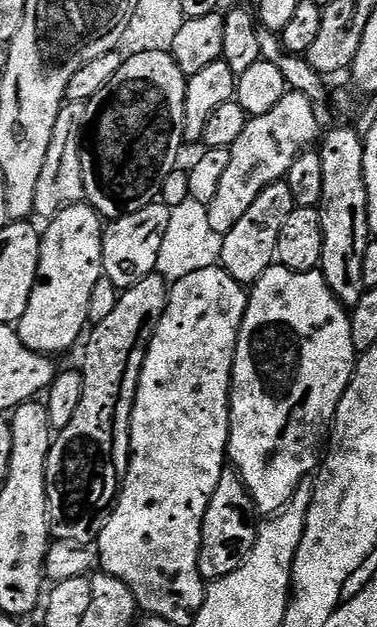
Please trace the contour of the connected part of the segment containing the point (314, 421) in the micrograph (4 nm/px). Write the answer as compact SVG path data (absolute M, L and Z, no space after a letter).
M274 264L266 272L262 272L262 276L257 282L251 283L250 290L252 290L252 294L247 295L248 307L240 319L236 355L232 361L232 397L230 399L227 461L231 463L240 479L246 484L257 511L261 515L271 516L279 514L283 510L287 502L294 496L294 492L300 487L301 482L305 481L317 469L316 449L319 446L321 449L322 443L329 433L331 420L336 415L338 404L350 384L353 372L356 371L358 352L354 348L354 340L350 340L349 311L334 296L334 292L330 292L324 275L320 273L319 269L310 272L294 272L290 268Z

